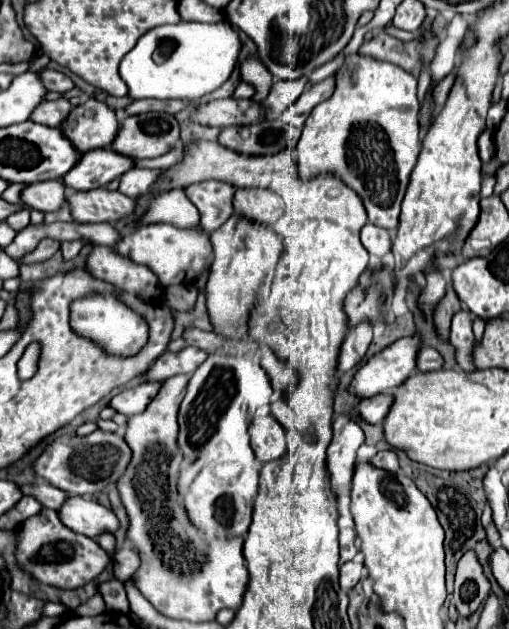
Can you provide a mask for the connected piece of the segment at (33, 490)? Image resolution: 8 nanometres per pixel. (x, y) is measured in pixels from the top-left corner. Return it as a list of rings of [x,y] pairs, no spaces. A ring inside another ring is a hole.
[[[40,481],[36,487],[22,485],[22,493],[34,495],[44,507],[54,507],[54,511],[58,511],[58,507],[62,507],[62,499],[66,499],[66,491],[58,491],[58,487],[50,487],[46,481]]]

